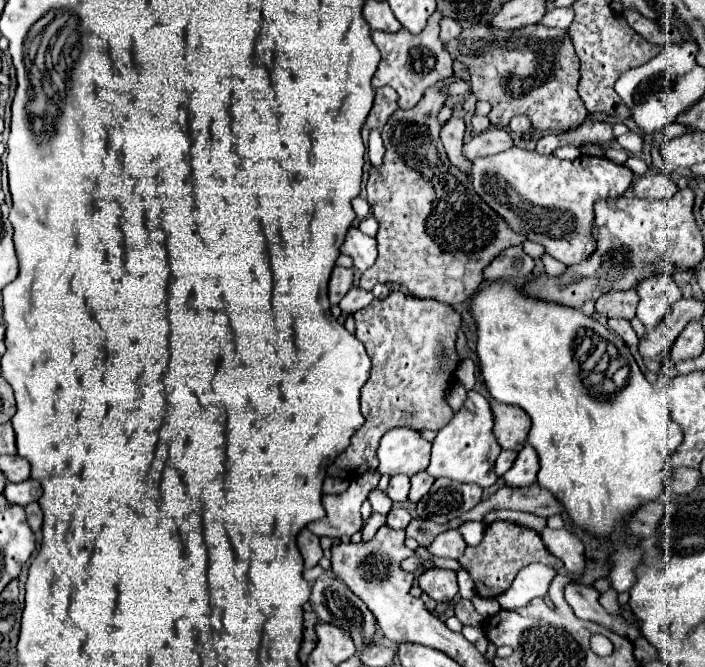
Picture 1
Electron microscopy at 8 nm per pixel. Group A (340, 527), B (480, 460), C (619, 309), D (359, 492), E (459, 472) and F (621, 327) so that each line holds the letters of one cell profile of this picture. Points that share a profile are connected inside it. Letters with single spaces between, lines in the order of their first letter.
A D
B E
C
F

